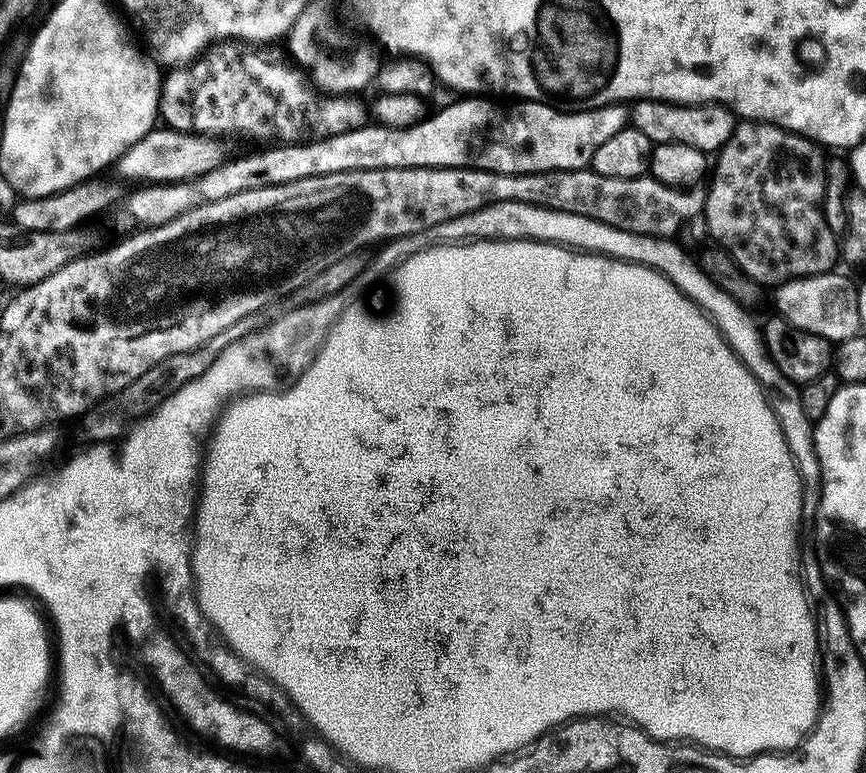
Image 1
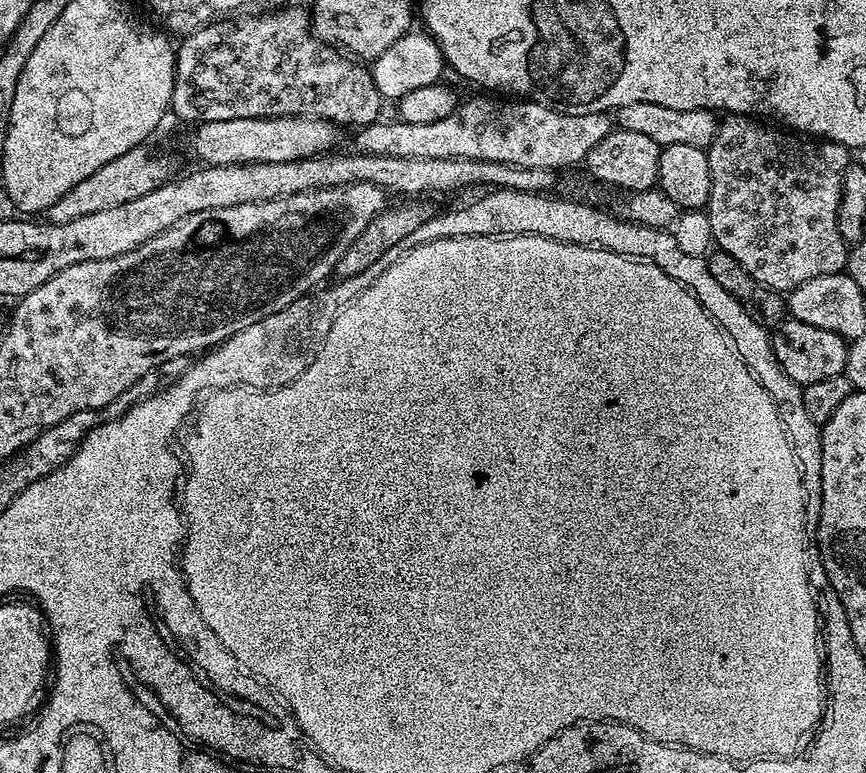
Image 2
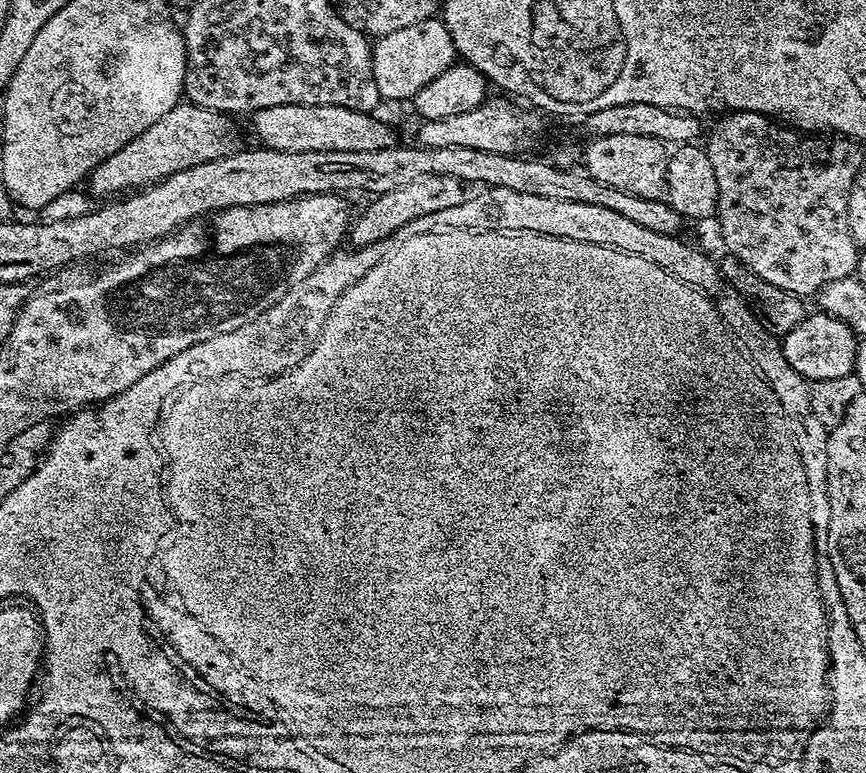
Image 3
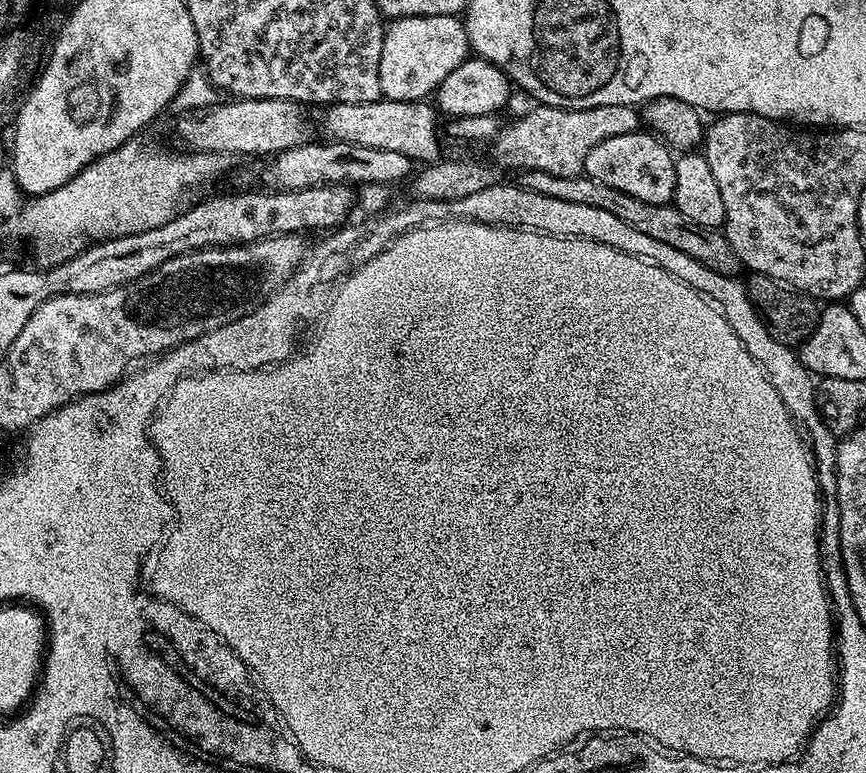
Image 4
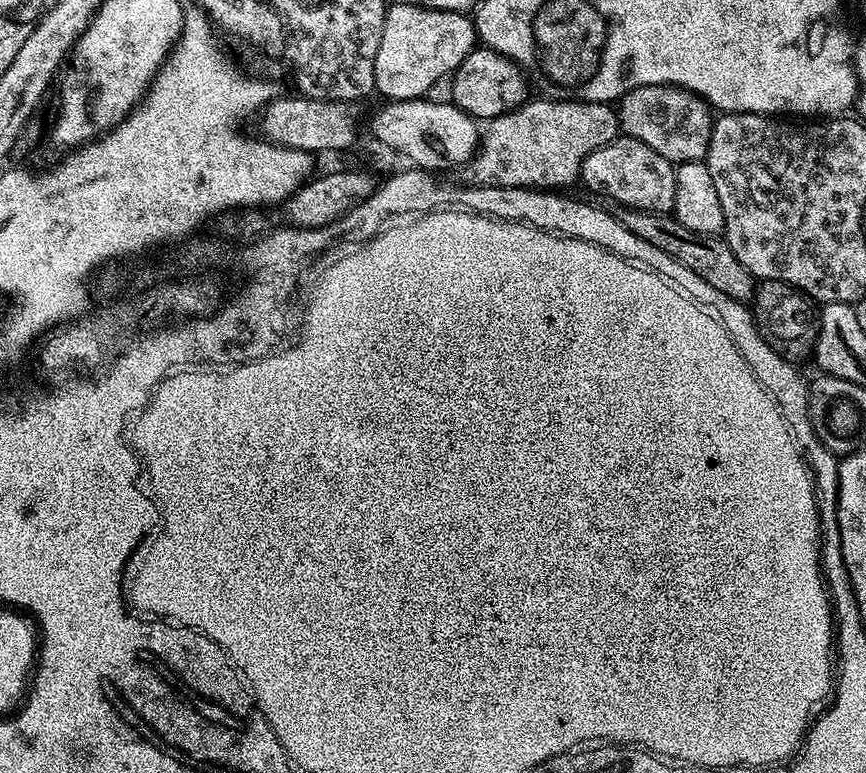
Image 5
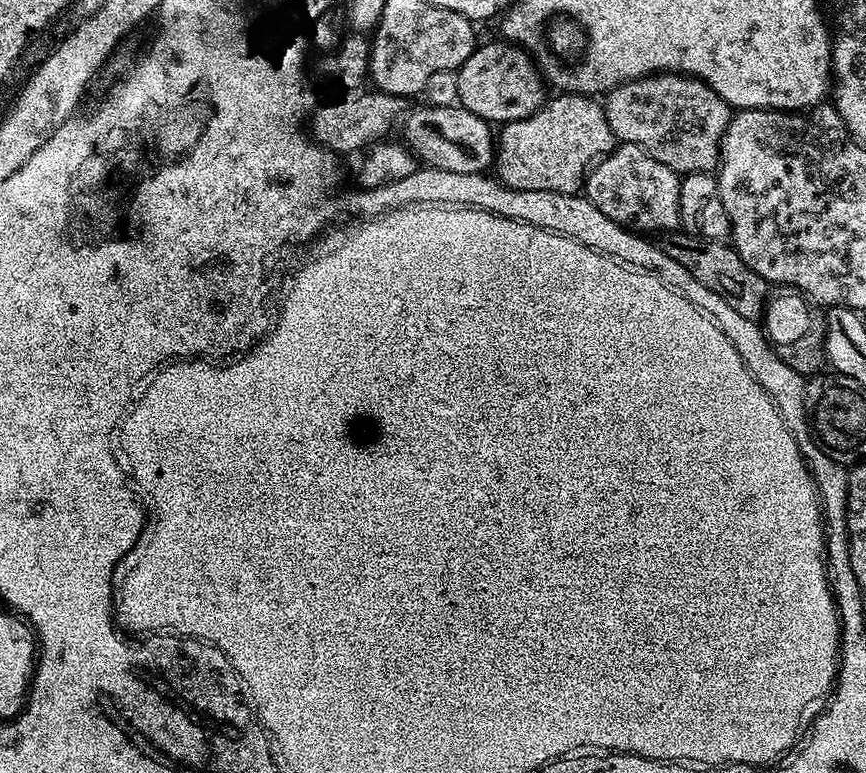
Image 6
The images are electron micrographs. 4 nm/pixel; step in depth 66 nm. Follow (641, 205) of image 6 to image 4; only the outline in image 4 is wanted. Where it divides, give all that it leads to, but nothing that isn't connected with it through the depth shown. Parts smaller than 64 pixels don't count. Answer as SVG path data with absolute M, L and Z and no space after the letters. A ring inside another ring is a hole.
M637 130L630 134L618 134L618 138L606 138L606 142L598 142L598 146L586 154L583 175L640 202L667 204L674 194L675 165L673 149L659 136L648 130Z

